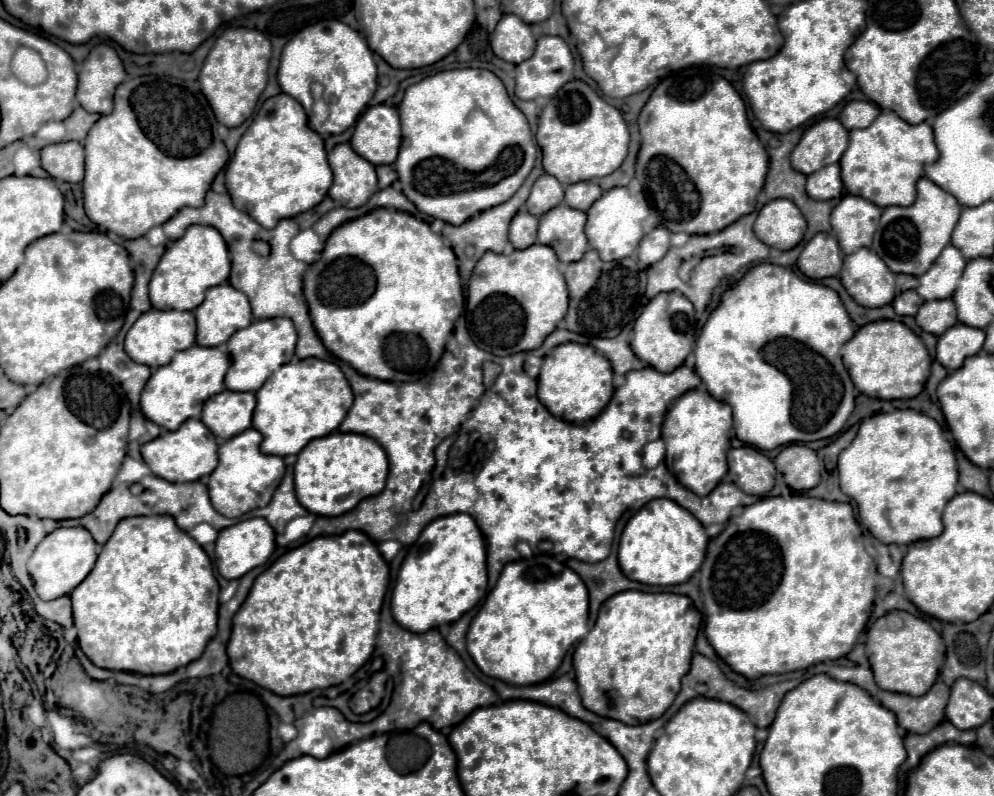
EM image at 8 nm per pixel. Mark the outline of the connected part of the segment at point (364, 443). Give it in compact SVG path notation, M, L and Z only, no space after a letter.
M332 432L320 440L312 440L294 466L294 484L300 504L318 516L340 516L350 512L358 502L382 492L388 478L386 452L376 440L364 434Z

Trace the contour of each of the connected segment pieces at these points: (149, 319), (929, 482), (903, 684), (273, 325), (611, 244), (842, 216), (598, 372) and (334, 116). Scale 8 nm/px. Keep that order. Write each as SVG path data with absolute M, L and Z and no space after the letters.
M148 310L128 330L128 356L138 364L158 368L168 364L176 352L190 348L194 342L196 342L194 314L180 310Z
M910 408L864 418L852 444L838 456L838 472L840 490L858 504L860 522L882 544L912 544L916 540L936 538L942 532L942 510L954 498L958 484L956 456L940 424Z
M890 610L870 626L866 638L866 656L880 688L908 696L922 696L938 676L946 656L946 646L940 634L926 620L904 610Z
M290 318L256 320L248 328L238 330L226 342L226 350L232 358L232 364L224 378L226 388L236 392L256 392L276 368L288 364L294 358L294 346L296 346L296 330Z
M616 186L606 190L592 208L588 208L588 222L586 222L586 236L590 248L594 248L602 260L622 260L636 252L644 228L642 222L650 214L650 204L642 192L630 192L626 186Z
M846 194L832 210L832 234L844 254L868 248L880 224L880 208L862 196Z
M566 342L556 346L542 362L538 376L538 398L558 418L566 422L596 418L614 392L612 366L606 356L588 344Z
M322 20L316 22L312 26L306 26L304 30L300 30L282 50L280 56L280 68L278 68L278 84L282 88L282 92L286 92L288 96L292 96L294 100L298 100L306 112L310 112L312 108L312 94L310 94L310 86L314 82L320 82L324 86L324 102L330 108L330 116L328 120L322 124L320 132L322 134L342 134L344 130L348 130L350 126L356 124L358 116L364 112L364 108L368 106L370 98L376 92L376 62L374 62L374 54L368 48L364 36L356 30L352 30L348 24L340 22L340 20Z

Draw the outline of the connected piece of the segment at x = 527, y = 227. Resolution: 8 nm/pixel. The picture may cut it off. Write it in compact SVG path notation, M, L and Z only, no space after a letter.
M522 210L512 218L508 238L514 244L514 248L522 250L536 242L536 232L538 232L538 218L532 216L530 212Z

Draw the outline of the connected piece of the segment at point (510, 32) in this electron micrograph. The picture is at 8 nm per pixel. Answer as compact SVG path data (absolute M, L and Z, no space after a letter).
M504 14L492 34L490 44L498 58L520 64L528 60L528 56L532 56L532 52L536 50L536 36L532 34L530 24L524 24L524 20L520 20L518 16Z

